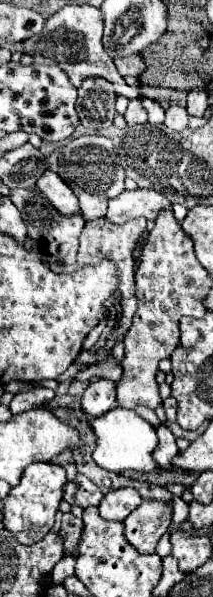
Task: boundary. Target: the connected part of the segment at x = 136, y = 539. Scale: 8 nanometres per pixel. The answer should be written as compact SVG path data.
M143 501L123 523L125 539L141 553L155 553L155 545L169 531L173 507L167 501Z

